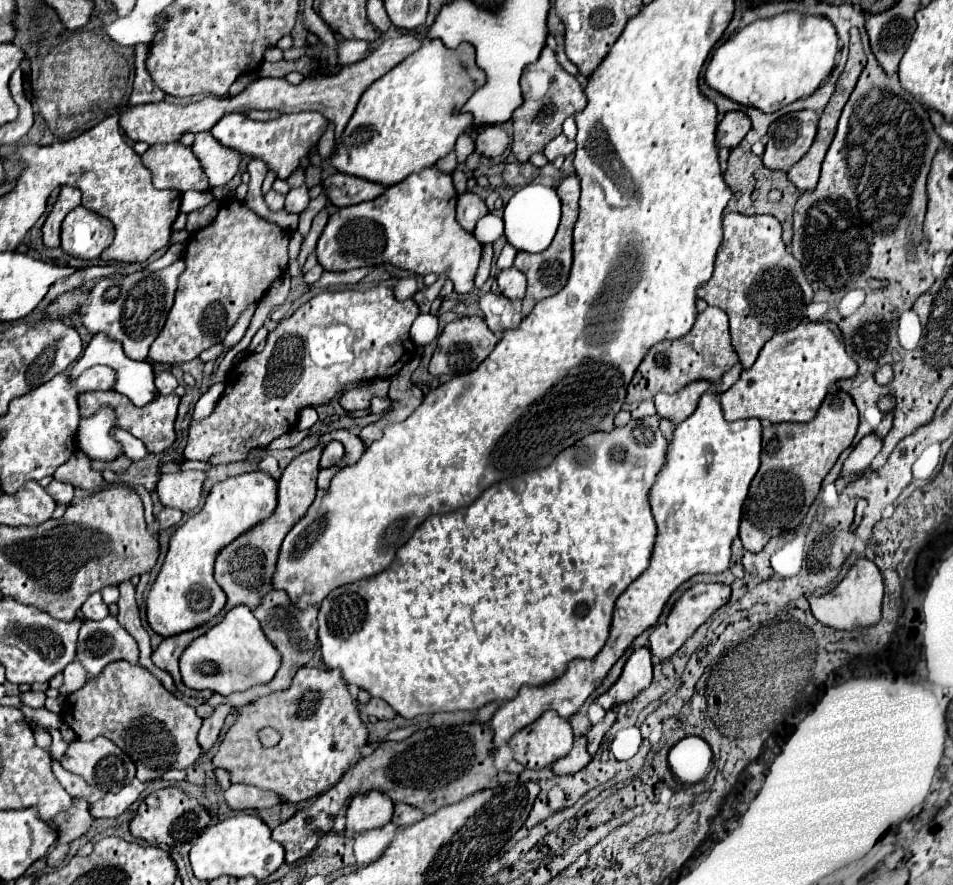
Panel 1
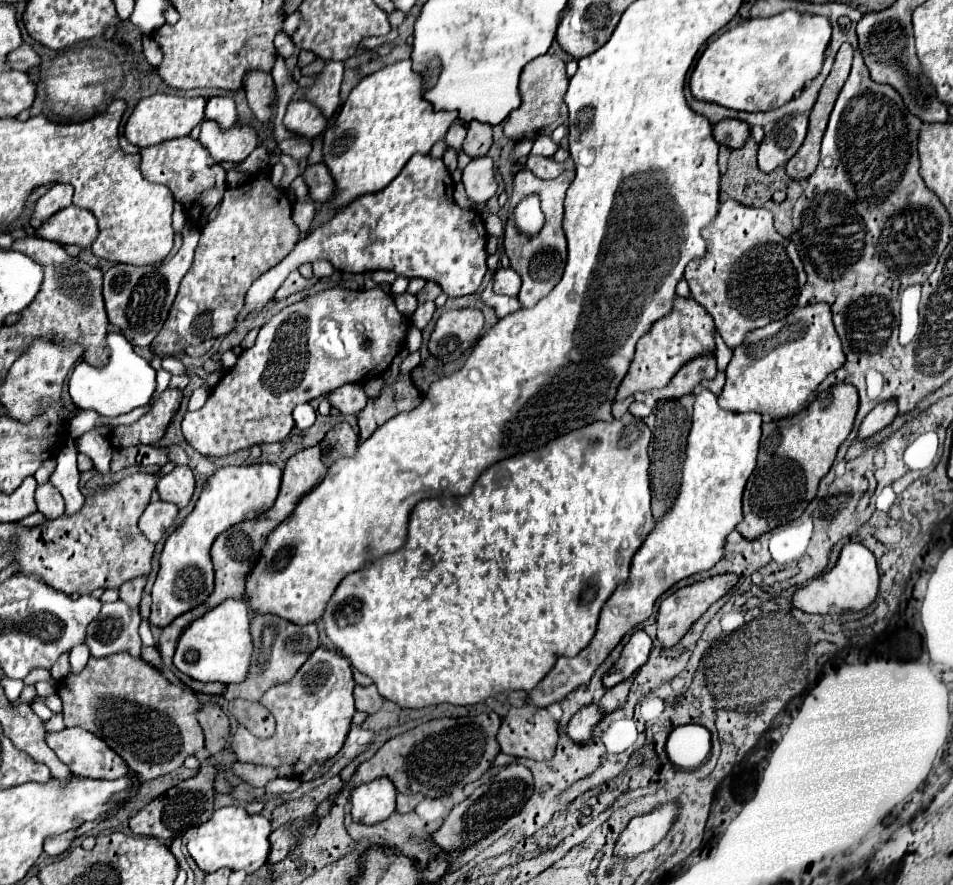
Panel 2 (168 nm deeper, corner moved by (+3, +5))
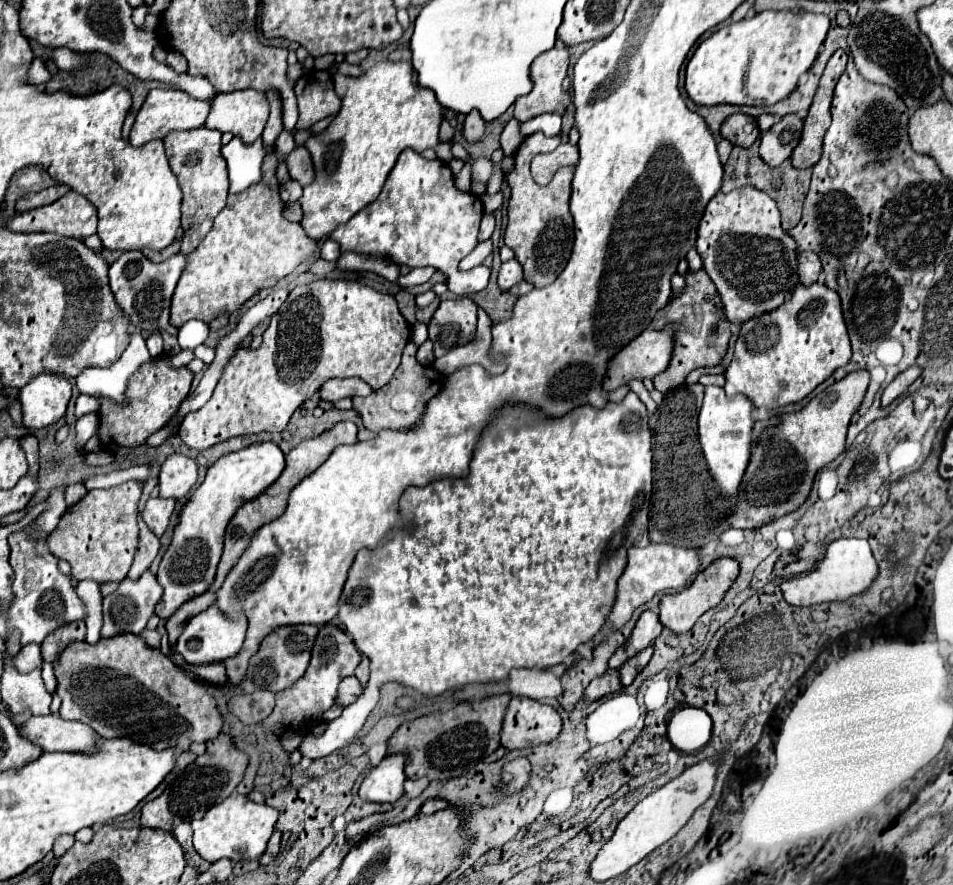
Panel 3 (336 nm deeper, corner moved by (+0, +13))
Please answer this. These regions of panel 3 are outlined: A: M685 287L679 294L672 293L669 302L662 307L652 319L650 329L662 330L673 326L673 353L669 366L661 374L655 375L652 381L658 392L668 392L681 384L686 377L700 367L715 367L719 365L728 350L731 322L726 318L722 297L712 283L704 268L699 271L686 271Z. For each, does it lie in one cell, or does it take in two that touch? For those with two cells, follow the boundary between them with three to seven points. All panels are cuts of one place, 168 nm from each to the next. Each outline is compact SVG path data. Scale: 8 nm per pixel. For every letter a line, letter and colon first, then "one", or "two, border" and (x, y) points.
A: one

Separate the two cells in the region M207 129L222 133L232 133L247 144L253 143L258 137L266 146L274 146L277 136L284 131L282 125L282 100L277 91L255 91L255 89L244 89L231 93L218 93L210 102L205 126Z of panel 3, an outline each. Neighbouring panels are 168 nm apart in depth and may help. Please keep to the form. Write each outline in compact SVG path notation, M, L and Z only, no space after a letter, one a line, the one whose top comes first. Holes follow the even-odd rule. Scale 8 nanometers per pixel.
M244 89L231 93L218 93L210 102L205 126L222 133L232 133L247 144L262 133L270 115L266 93Z
M267 91L266 97L270 104L270 115L267 124L265 124L262 141L266 146L274 146L277 136L284 131L282 125L282 100L277 91Z

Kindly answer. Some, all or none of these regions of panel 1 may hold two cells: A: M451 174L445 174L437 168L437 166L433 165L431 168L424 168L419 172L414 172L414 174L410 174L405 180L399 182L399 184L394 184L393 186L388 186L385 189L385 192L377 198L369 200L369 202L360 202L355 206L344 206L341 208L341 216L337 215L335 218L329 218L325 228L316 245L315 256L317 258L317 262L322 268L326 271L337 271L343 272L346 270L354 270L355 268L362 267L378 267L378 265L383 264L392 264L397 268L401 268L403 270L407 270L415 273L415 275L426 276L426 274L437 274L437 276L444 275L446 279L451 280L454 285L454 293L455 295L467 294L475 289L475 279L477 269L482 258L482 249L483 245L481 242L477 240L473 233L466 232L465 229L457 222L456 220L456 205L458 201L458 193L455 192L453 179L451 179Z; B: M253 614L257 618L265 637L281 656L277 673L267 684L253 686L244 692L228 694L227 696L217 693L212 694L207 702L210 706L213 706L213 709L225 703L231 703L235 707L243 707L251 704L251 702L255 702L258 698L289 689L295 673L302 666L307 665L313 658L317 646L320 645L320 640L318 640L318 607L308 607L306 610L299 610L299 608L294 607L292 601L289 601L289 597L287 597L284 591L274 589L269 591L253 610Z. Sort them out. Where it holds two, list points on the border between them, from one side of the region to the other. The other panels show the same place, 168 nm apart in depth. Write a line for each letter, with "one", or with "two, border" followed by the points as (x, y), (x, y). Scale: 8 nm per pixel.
A: one
B: one

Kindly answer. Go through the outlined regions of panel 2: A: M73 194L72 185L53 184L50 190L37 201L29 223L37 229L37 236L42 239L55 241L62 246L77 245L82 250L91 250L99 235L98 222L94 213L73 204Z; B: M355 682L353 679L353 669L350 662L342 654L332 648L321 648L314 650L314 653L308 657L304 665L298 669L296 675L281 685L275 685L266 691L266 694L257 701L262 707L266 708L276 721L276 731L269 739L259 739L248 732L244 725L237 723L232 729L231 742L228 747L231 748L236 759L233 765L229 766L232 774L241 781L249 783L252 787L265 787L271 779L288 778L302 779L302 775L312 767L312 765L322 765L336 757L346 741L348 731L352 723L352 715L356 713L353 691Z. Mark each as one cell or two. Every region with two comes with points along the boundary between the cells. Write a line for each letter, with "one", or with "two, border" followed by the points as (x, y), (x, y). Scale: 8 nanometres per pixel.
A: two, border (72, 204), (60, 208), (37, 230)
B: two, border (238, 761), (269, 766), (277, 776)

